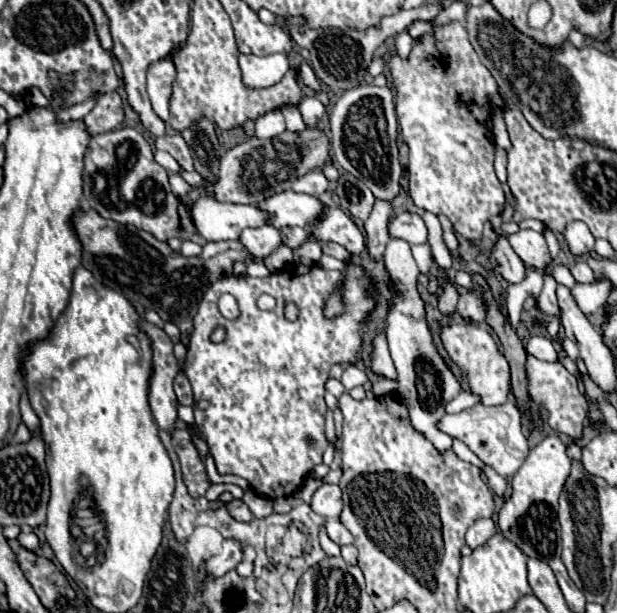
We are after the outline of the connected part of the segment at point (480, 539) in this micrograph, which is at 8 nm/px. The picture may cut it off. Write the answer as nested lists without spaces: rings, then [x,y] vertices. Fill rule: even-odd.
[[[491,518],[487,520],[477,520],[469,530],[467,530],[467,544],[471,548],[477,548],[477,546],[483,546],[493,534],[497,532],[497,526]]]

